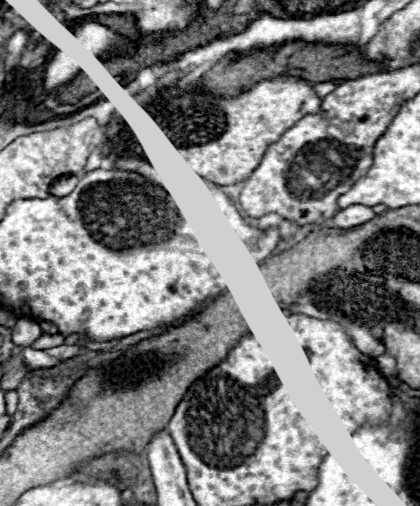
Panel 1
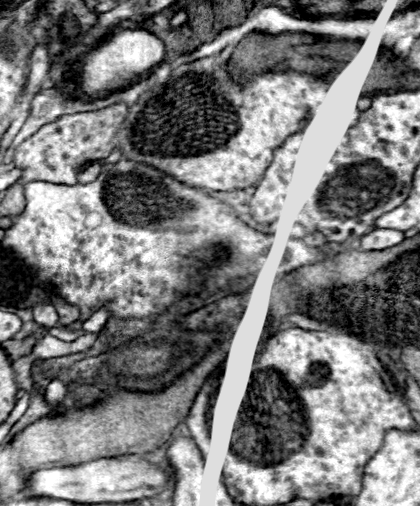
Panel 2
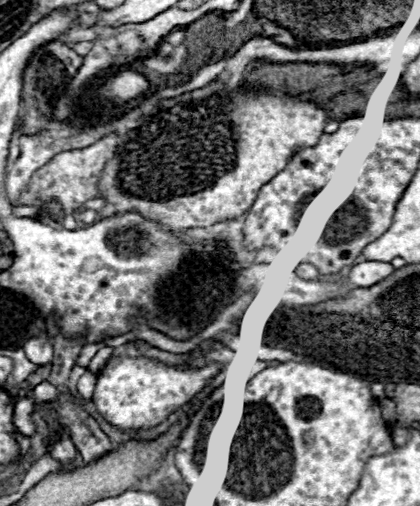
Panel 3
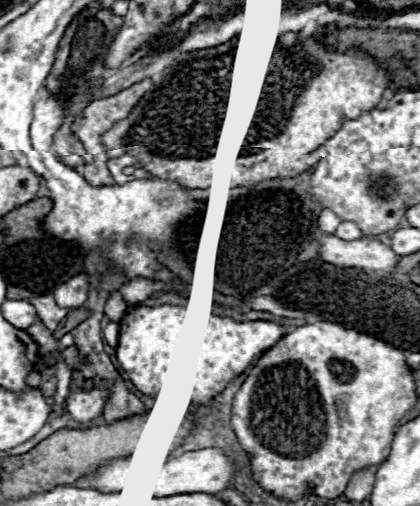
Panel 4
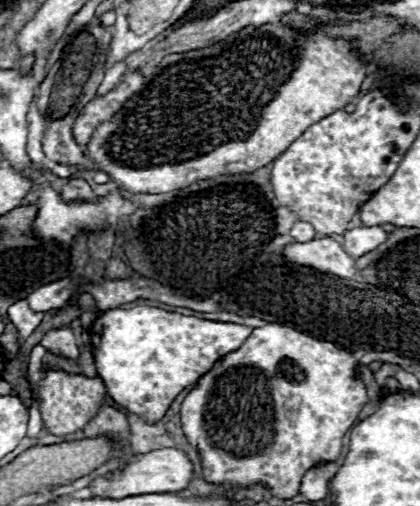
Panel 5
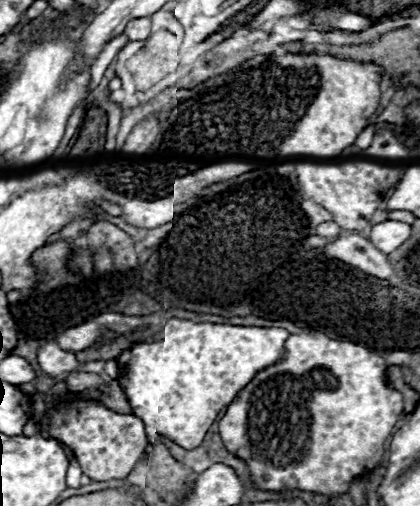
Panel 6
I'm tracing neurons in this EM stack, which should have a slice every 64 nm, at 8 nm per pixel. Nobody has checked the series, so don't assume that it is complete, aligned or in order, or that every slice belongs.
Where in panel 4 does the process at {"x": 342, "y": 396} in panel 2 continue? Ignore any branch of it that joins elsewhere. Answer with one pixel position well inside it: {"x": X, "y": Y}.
{"x": 327, "y": 404}

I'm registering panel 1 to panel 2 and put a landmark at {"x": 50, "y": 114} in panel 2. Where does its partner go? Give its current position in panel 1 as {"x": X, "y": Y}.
{"x": 21, "y": 129}

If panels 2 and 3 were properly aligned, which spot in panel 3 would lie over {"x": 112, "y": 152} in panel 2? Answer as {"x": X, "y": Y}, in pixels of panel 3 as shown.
{"x": 108, "y": 193}

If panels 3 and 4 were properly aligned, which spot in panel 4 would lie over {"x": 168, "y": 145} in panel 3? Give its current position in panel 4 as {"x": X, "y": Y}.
{"x": 192, "y": 103}

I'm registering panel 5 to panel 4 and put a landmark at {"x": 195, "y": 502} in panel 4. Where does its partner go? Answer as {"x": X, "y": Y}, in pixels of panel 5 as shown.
{"x": 145, "y": 505}

